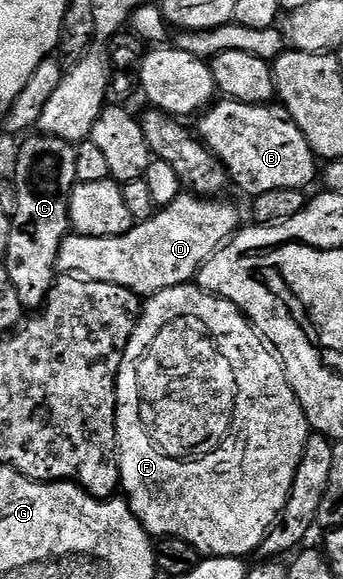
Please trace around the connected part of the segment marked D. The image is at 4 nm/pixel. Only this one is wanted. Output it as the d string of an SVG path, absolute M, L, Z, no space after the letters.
M180 193L177 201L173 201L173 205L156 210L155 216L144 223L136 223L135 226L130 227L123 235L108 235L106 239L98 239L97 237L85 237L84 235L72 234L69 239L69 251L71 247L71 267L69 267L70 274L81 279L92 279L98 283L116 283L125 289L129 289L140 297L150 297L164 291L170 287L181 287L190 284L192 280L198 276L199 270L205 265L205 261L209 261L209 257L213 257L219 252L219 248L240 230L241 222L239 223L239 211L231 203L222 203L222 198L216 197L214 199L205 199L198 195L190 193Z

